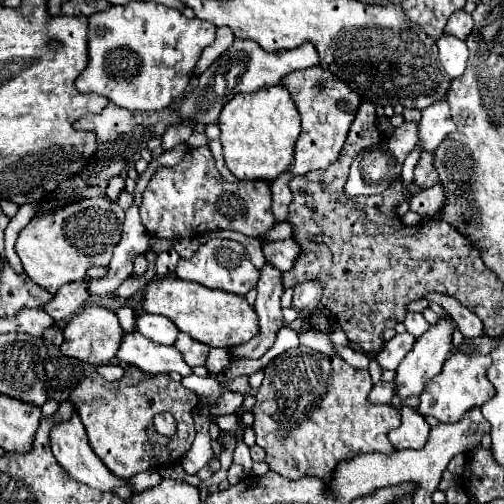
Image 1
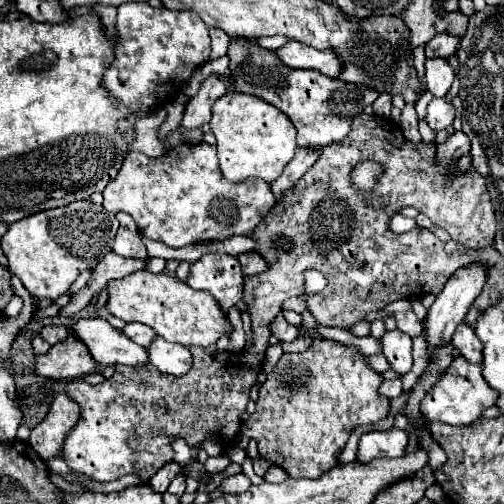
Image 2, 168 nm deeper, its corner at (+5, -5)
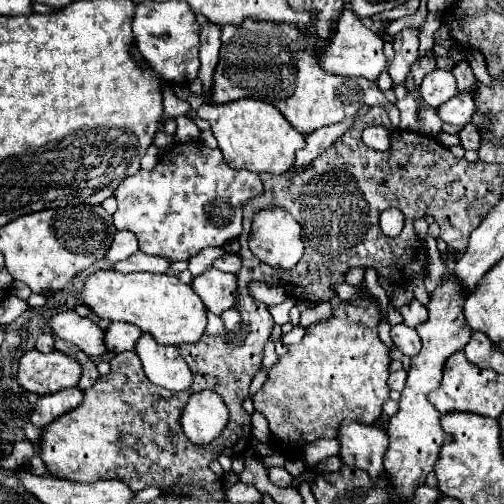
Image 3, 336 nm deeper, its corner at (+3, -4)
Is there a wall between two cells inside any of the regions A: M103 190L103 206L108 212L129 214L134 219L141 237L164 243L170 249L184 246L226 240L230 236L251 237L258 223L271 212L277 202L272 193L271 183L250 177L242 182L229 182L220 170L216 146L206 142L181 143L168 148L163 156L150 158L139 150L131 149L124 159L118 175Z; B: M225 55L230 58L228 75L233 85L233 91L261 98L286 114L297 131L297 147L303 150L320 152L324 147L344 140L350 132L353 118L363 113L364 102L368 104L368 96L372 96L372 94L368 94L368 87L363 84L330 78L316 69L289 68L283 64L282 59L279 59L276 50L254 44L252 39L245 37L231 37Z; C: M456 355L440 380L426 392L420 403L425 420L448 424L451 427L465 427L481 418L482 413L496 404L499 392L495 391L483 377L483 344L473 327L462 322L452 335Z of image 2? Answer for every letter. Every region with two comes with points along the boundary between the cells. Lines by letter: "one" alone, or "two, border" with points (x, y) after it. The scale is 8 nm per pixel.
A: one
B: one
C: two, border (456, 354), (463, 355), (471, 363), (480, 364)

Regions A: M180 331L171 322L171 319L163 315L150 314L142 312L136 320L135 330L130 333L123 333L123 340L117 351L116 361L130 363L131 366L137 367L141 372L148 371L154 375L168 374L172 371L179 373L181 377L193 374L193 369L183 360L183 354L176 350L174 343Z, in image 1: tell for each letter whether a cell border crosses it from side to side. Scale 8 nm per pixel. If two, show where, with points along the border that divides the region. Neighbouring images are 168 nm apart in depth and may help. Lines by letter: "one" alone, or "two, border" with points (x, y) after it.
A: two, border (135, 329), (156, 342), (173, 346)

